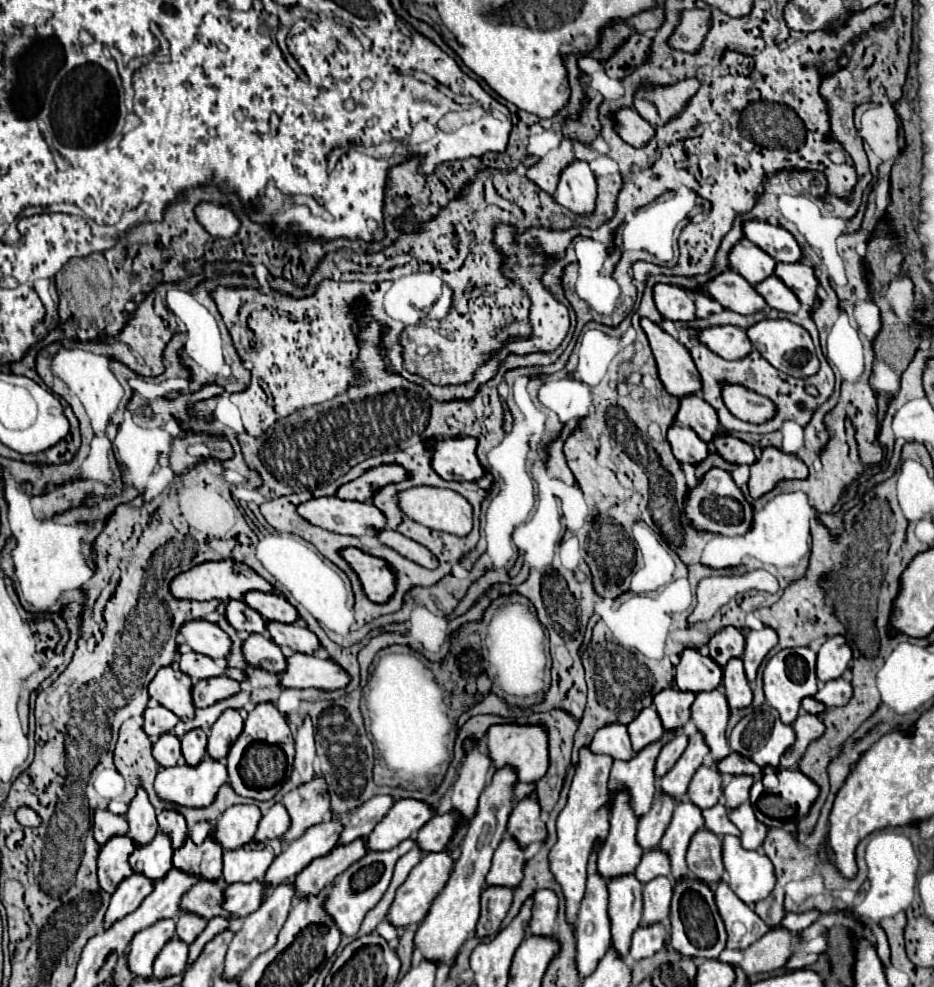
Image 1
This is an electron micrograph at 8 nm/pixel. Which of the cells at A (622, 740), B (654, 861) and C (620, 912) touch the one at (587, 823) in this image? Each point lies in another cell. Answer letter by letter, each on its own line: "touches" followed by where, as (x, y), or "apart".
A: touches (600, 754)
B: apart
C: apart

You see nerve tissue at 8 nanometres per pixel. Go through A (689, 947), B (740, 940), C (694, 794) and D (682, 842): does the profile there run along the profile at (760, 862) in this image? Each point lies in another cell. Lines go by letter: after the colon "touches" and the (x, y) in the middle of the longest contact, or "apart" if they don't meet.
A: apart
B: touches (736, 894)
C: apart
D: apart

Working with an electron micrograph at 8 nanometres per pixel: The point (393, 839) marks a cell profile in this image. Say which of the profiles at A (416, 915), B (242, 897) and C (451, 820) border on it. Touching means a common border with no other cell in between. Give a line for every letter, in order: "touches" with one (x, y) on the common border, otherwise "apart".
A: apart
B: apart
C: touches (423, 824)

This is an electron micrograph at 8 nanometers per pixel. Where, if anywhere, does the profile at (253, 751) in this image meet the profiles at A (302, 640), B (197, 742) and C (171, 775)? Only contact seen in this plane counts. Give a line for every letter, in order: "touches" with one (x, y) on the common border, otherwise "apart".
A: apart
B: apart
C: touches (227, 771)

